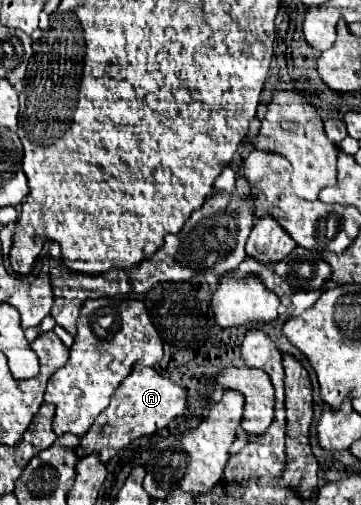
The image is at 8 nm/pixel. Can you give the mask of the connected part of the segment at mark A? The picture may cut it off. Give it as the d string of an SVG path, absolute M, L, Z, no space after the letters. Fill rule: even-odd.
M134 364L132 372L124 378L110 400L110 406L100 414L100 418L90 426L90 430L80 438L80 446L76 448L82 456L98 454L106 464L118 450L126 448L132 440L154 434L156 430L168 426L168 422L186 412L188 394L182 386L174 384L170 378L162 376L150 366Z

